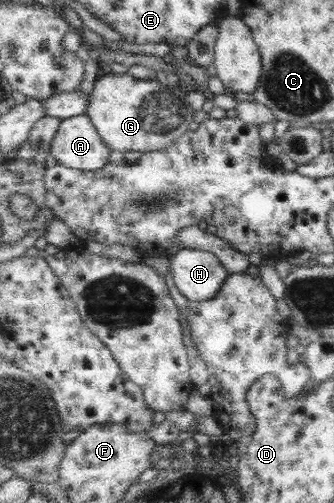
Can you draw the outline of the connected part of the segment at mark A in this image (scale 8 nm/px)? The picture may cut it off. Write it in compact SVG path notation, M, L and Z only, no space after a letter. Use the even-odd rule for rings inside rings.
M87 114L63 119L52 151L58 165L98 171L110 164L110 149Z

